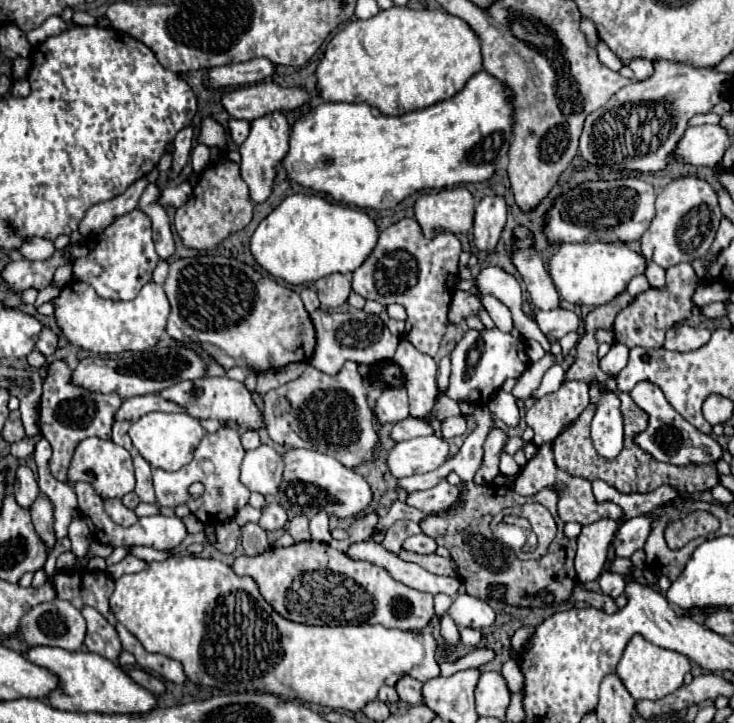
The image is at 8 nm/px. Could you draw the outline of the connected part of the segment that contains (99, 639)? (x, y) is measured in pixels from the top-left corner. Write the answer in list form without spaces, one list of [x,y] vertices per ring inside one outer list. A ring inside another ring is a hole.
[[[85,605],[81,613],[87,621],[87,635],[85,635],[87,649],[109,661],[117,661],[121,653],[121,643],[119,643],[119,635],[115,627],[93,607]]]

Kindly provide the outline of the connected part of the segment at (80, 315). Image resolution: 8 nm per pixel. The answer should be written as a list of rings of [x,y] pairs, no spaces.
[[[149,281],[135,299],[131,301],[111,301],[101,299],[89,283],[67,283],[61,289],[61,295],[53,301],[55,317],[61,331],[67,339],[87,351],[111,355],[121,351],[145,351],[161,339],[165,333],[167,317],[169,317],[169,301],[161,285]]]

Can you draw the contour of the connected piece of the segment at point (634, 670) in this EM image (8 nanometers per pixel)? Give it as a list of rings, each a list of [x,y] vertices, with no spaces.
[[[633,635],[631,641],[627,643],[623,657],[617,665],[617,675],[623,681],[623,685],[627,687],[627,691],[637,699],[659,699],[665,697],[669,693],[673,693],[675,689],[679,689],[683,685],[685,675],[691,671],[691,663],[685,655],[677,653],[677,651],[669,651],[663,647],[657,647],[653,643],[649,643],[645,637],[641,635]]]

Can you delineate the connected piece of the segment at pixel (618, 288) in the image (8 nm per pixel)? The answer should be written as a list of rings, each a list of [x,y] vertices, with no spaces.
[[[567,243],[557,249],[549,261],[549,275],[559,295],[573,305],[605,305],[621,295],[629,281],[645,273],[647,259],[631,251],[625,243]]]

